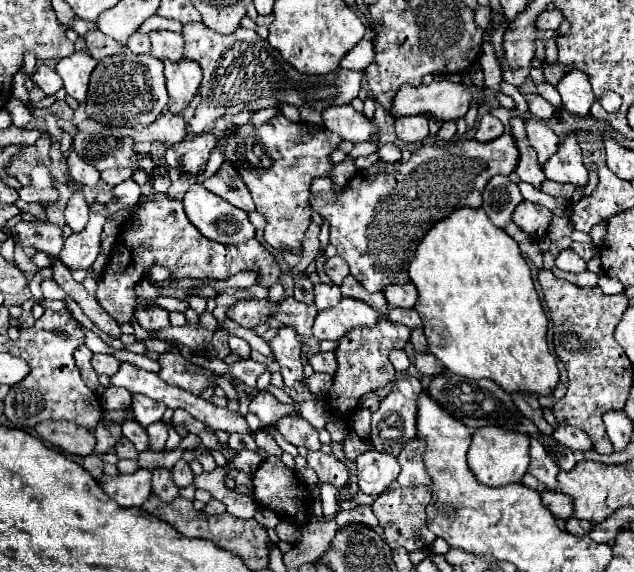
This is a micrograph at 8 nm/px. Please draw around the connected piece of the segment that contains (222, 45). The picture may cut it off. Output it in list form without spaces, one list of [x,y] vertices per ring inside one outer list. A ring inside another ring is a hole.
[[[185,24],[183,26],[185,52],[183,56],[195,60],[203,70],[201,82],[201,104],[197,106],[195,116],[189,120],[193,134],[205,132],[213,122],[225,114],[239,114],[243,110],[261,110],[285,104],[293,106],[311,106],[323,112],[327,106],[351,104],[361,90],[361,80],[365,72],[349,72],[339,68],[337,72],[325,76],[303,76],[293,70],[273,48],[267,46],[255,30],[237,28],[229,36],[221,36],[209,30],[205,24]]]

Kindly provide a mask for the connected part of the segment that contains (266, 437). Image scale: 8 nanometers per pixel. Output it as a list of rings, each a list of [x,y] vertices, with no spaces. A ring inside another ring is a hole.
[[[257,430],[255,442],[257,442],[259,448],[263,448],[263,450],[267,452],[267,456],[277,456],[277,458],[281,458],[283,450],[277,446],[277,442],[271,438],[271,434],[267,434],[265,430]]]

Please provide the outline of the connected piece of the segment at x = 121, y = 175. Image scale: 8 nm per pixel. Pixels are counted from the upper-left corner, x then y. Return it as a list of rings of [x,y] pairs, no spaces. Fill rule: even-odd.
[[[109,168],[109,170],[101,172],[101,180],[103,180],[107,186],[113,188],[113,186],[121,184],[123,180],[131,178],[131,174],[133,174],[133,168]]]

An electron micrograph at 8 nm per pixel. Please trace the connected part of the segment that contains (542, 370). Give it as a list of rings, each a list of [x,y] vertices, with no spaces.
[[[461,208],[457,212],[453,212],[449,218],[437,222],[429,232],[427,236],[423,238],[423,242],[417,246],[417,252],[415,252],[415,258],[409,262],[409,278],[411,282],[417,286],[417,292],[419,292],[419,300],[417,300],[417,306],[415,310],[421,314],[423,318],[423,324],[425,324],[425,336],[427,336],[427,342],[429,342],[429,352],[433,356],[437,356],[443,366],[451,372],[457,372],[459,376],[465,376],[469,380],[481,380],[481,378],[487,378],[487,380],[493,380],[497,386],[501,386],[505,392],[509,394],[515,394],[515,392],[527,392],[531,396],[553,396],[557,384],[559,384],[559,368],[557,368],[557,362],[555,358],[551,356],[549,348],[547,348],[547,316],[543,312],[543,306],[539,302],[539,296],[535,292],[535,286],[533,286],[533,280],[531,280],[531,270],[527,266],[527,262],[523,260],[521,252],[519,252],[519,246],[517,242],[505,234],[501,228],[497,228],[485,212],[479,210],[471,210],[471,208]]]

